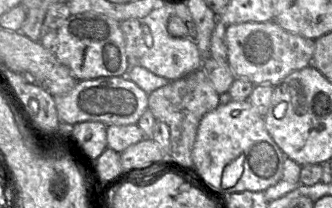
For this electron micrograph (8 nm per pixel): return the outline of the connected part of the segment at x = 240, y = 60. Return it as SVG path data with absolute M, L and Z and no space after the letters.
M275 21L245 22L226 27L227 62L237 78L246 79L254 85L266 84L277 86L285 77L296 70L303 69L312 63L315 51L315 40L290 33Z

